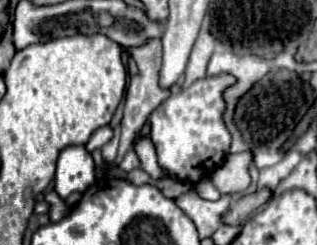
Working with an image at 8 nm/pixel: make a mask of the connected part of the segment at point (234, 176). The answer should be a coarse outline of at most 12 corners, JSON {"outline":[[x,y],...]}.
{"outline":[[246,152],[228,154],[212,182],[222,194],[250,184]]}

